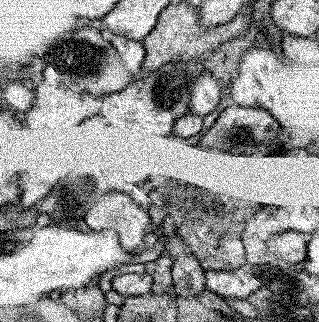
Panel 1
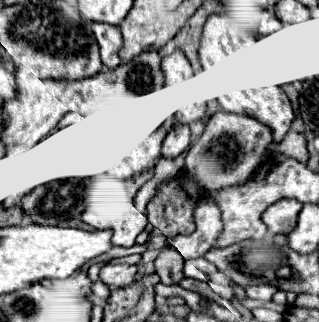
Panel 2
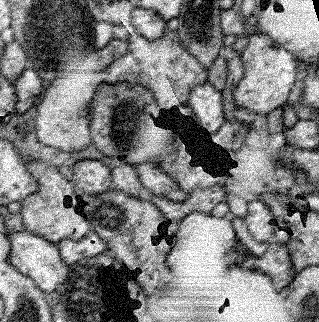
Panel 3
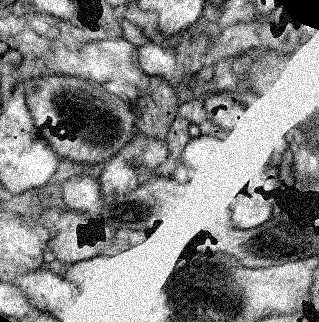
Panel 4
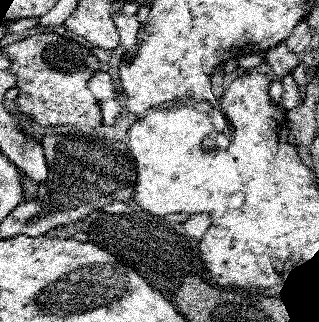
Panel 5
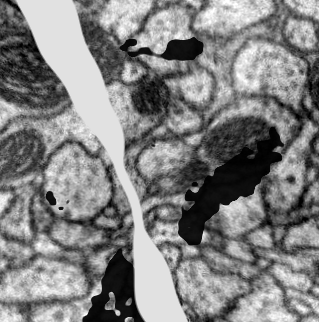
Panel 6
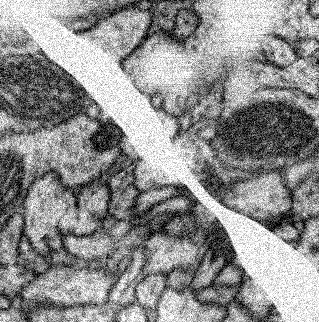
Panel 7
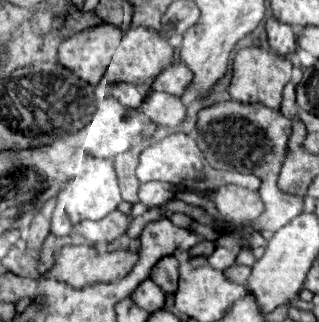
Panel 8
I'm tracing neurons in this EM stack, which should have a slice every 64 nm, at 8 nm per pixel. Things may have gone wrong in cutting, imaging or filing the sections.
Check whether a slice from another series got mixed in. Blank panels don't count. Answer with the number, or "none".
5

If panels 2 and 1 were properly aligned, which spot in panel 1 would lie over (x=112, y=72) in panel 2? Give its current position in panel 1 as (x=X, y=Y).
(x=134, y=88)

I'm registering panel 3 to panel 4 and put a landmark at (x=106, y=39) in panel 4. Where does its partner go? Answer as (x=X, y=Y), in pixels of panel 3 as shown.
(x=193, y=54)

